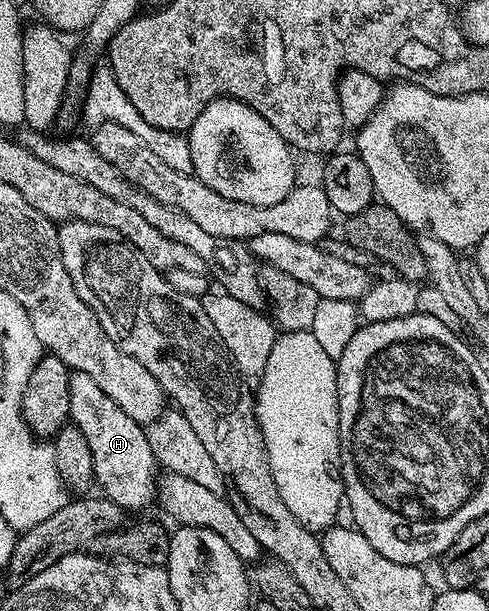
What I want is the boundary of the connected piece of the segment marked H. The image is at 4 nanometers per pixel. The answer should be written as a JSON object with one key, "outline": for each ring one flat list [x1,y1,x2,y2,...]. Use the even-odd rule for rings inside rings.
{"outline":[[72,371,69,377,69,413,70,422,81,429,85,441,89,441,98,490,127,513,139,511,151,502,154,504,157,499,157,464,141,424,123,412,117,401,112,401,97,386,93,377,80,371]]}

